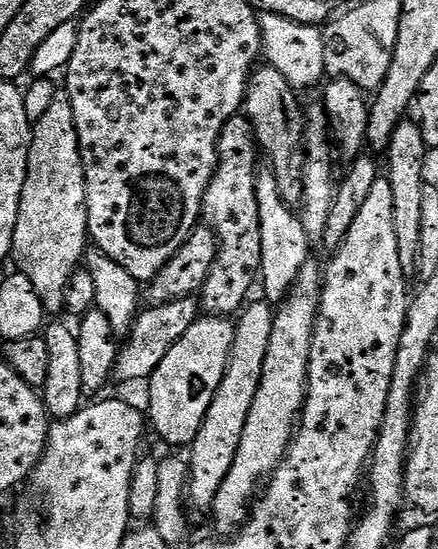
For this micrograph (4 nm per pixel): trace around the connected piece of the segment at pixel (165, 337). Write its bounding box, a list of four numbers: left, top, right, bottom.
[115,296,199,381]

